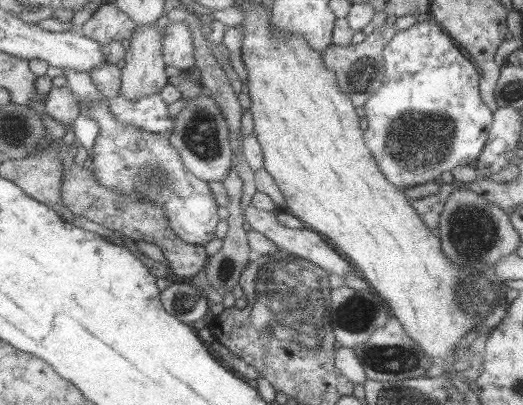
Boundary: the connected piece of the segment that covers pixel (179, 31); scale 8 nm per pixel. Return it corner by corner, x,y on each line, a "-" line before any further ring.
188,24
169,25
170,35
165,41
165,58
167,65
187,72
197,65
194,36

